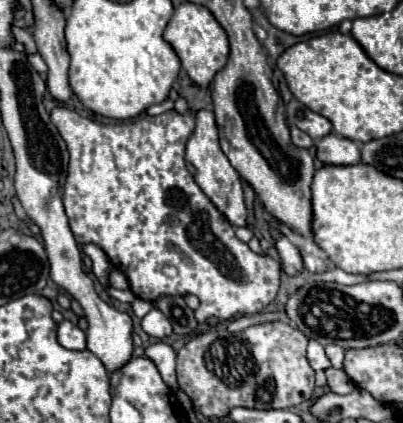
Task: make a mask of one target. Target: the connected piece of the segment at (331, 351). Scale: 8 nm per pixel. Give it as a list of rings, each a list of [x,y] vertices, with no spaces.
[[[328,344],[328,346],[326,346],[326,356],[330,358],[330,362],[332,362],[336,368],[340,368],[340,366],[342,366],[342,360],[344,360],[344,350],[342,350],[340,346],[336,346],[336,344]]]

